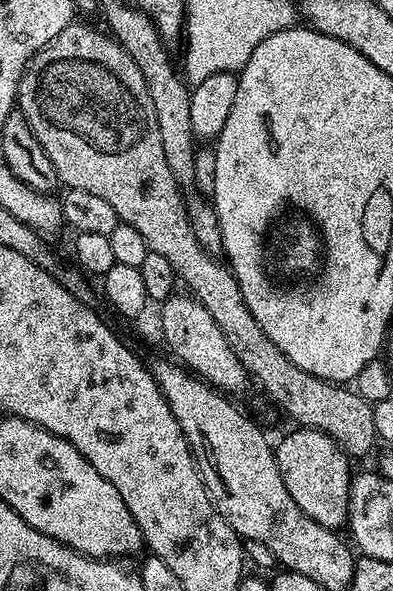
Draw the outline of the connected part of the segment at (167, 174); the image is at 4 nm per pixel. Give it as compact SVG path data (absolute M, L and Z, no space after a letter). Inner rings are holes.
M73 22L65 30L61 30L61 34L57 34L57 38L53 38L53 42L49 42L37 53L33 59L28 62L26 68L23 69L23 77L19 80L19 94L17 97L17 110L25 118L25 122L29 122L29 126L35 134L37 134L37 142L41 142L41 146L45 146L45 154L49 154L49 162L53 162L53 170L57 170L60 185L64 189L76 188L77 190L85 190L89 194L94 194L109 202L109 206L113 206L113 210L117 210L120 221L122 223L133 226L133 230L137 230L145 237L148 252L156 252L161 254L170 262L175 271L176 277L180 281L187 283L186 291L191 296L199 300L202 306L213 316L214 322L221 328L225 340L229 342L234 354L240 359L241 366L244 367L245 373L252 381L259 383L263 387L263 392L284 412L287 416L292 416L294 422L300 428L312 428L318 432L323 432L329 438L333 438L333 442L339 444L339 449L346 452L348 457L367 456L371 452L371 447L377 444L375 434L375 423L373 422L373 404L365 398L359 396L354 387L340 386L338 383L322 380L313 374L309 374L305 370L301 370L293 362L289 362L289 358L285 358L285 354L281 354L281 350L277 350L277 346L269 338L269 334L265 334L265 330L261 330L261 326L253 318L251 312L245 306L243 295L239 289L239 283L235 281L231 275L228 265L215 261L216 257L205 251L193 234L191 223L187 217L187 202L185 199L184 189L173 178L173 170L169 168L169 162L165 160L164 143L161 142L161 130L157 126L157 110L153 106L153 98L149 98L149 86L145 86L145 78L141 78L141 70L137 70L137 62L133 62L133 58L129 58L129 54L120 46L118 40L106 31L98 32L95 28L90 28L87 24L79 24Z

